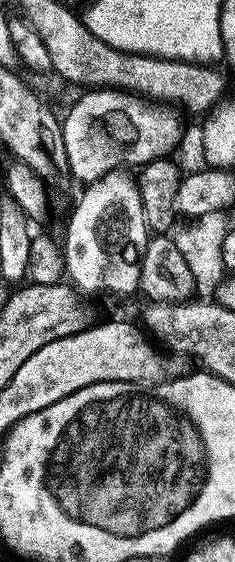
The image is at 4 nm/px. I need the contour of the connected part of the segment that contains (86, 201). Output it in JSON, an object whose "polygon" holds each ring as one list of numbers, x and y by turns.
{"polygon":[[123,170,111,171,98,181,87,184,68,219,68,236,62,241,64,270,66,279,77,292,88,295,136,295,140,286,140,263,142,249,150,238,148,222,144,220,144,210,140,200,137,182]]}

